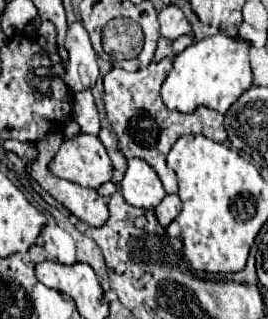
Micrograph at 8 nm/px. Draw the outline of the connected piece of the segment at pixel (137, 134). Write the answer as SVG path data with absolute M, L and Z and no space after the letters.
M163 58L161 62L151 62L147 68L137 72L127 72L119 66L113 66L103 76L103 102L107 120L111 122L117 138L119 148L125 158L143 158L161 178L163 188L167 194L177 192L177 178L171 168L167 168L167 154L175 140L183 134L203 134L213 142L225 142L227 132L223 128L223 114L209 108L197 108L191 114L181 114L177 110L169 110L161 100L161 84L165 82L167 74L171 72L173 58Z

